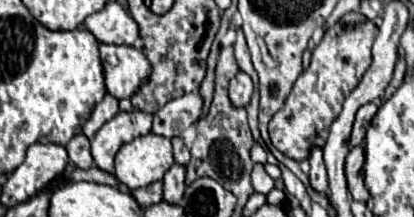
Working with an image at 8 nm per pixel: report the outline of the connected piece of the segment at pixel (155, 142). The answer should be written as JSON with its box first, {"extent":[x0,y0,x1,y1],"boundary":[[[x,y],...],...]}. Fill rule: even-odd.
{"extent":[115,132,173,188],"boundary":[[[153,132],[121,146],[115,156],[115,176],[129,188],[145,188],[165,176],[173,166],[173,146],[169,138]]]}

